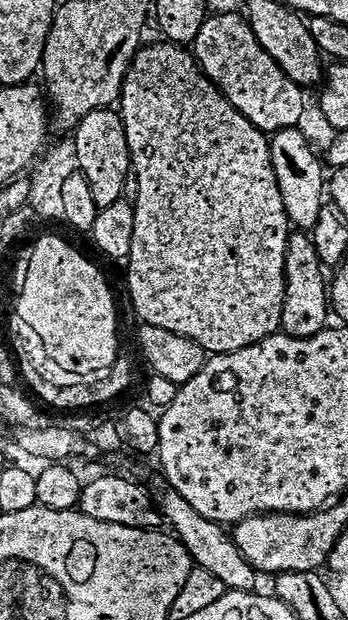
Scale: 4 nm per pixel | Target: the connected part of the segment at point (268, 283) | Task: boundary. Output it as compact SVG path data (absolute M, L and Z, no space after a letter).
M171 42L159 43L152 44L149 48L141 47L133 56L132 65L124 75L118 101L118 111L120 120L124 123L130 172L134 177L134 184L136 180L136 200L134 199L132 204L134 226L126 261L128 296L132 299L133 310L141 316L144 324L153 324L162 330L182 334L198 342L198 346L202 346L205 353L242 350L262 338L273 335L279 329L280 315L284 305L284 259L290 225L286 210L282 206L282 194L278 190L278 182L274 178L270 140L214 87L187 47L177 46Z

